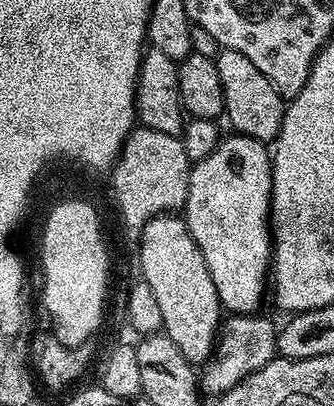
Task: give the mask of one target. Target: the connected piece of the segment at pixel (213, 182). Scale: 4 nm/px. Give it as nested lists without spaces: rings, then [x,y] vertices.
[[[234,132],[223,137],[218,147],[204,160],[193,163],[190,167],[188,200],[184,207],[186,227],[190,230],[192,240],[208,264],[208,276],[216,284],[216,296],[222,301],[223,311],[231,315],[253,314],[259,308],[262,297],[268,294],[268,273],[272,260],[272,239],[270,236],[270,193],[272,184],[272,154],[267,143],[252,136]]]

